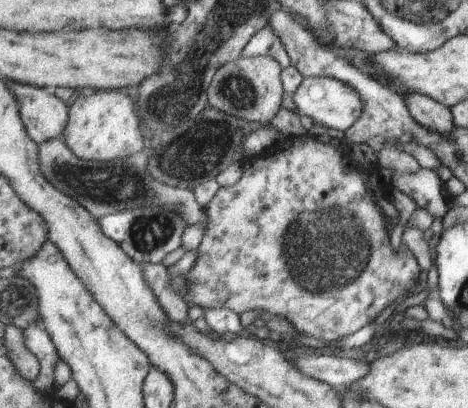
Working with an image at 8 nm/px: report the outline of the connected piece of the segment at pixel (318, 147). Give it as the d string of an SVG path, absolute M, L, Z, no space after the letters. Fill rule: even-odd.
M302 136L297 138L285 138L285 144L283 146L279 146L279 150L277 146L274 148L267 149L263 153L259 153L257 156L253 158L253 160L249 161L244 165L244 175L241 177L241 180L232 187L220 187L207 205L208 215L210 216L210 225L207 230L205 230L205 236L202 242L202 245L198 248L198 257L195 266L189 271L189 274L186 276L187 283L190 283L190 287L187 287L186 290L188 293L184 298L187 302L189 302L190 306L197 305L204 312L208 310L218 309L218 308L230 308L235 312L247 312L247 310L262 310L264 312L269 312L271 315L283 315L286 316L295 326L296 329L306 336L313 336L315 338L321 339L322 341L326 341L329 344L334 343L336 340L343 340L345 336L348 334L353 334L359 328L363 328L367 322L371 322L383 308L387 306L387 304L391 304L395 298L399 298L401 294L408 293L405 292L409 290L411 286L413 286L415 279L420 273L420 268L416 263L415 257L410 252L405 252L405 250L397 250L397 252L393 252L391 248L389 248L389 242L387 242L387 230L383 230L383 218L381 218L381 209L377 208L377 204L373 202L373 194L367 194L367 186L361 182L361 178L357 176L357 172L355 170L347 170L347 165L359 165L361 169L361 164L357 164L350 159L349 150L347 149L347 145L339 144L335 148L333 146L329 146L329 144L323 144L321 141L317 141L313 137Z

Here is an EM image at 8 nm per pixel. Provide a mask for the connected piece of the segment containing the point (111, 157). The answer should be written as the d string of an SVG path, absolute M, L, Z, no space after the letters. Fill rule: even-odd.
M94 90L89 96L81 95L70 106L69 114L63 139L80 159L97 162L123 160L140 153L145 146L137 104L123 90Z

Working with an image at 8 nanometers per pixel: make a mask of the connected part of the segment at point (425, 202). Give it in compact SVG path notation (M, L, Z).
M421 168L415 174L393 173L391 182L394 188L409 196L417 208L423 209L433 218L442 218L447 210L441 184L434 172Z

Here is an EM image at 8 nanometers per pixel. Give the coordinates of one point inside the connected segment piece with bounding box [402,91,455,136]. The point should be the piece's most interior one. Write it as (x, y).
(428, 112)

